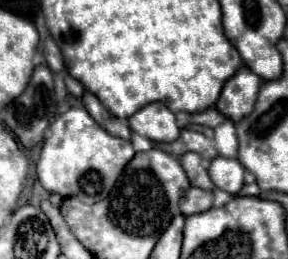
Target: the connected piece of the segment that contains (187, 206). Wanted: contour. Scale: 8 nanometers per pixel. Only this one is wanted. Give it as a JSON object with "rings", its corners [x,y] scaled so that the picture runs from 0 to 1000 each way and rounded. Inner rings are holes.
{"rings":[[[684,722],[649,730],[649,753],[635,753],[635,768],[622,776],[622,807],[635,830],[705,822],[705,815],[733,807],[733,792],[740,792],[740,745],[684,730]]]}

